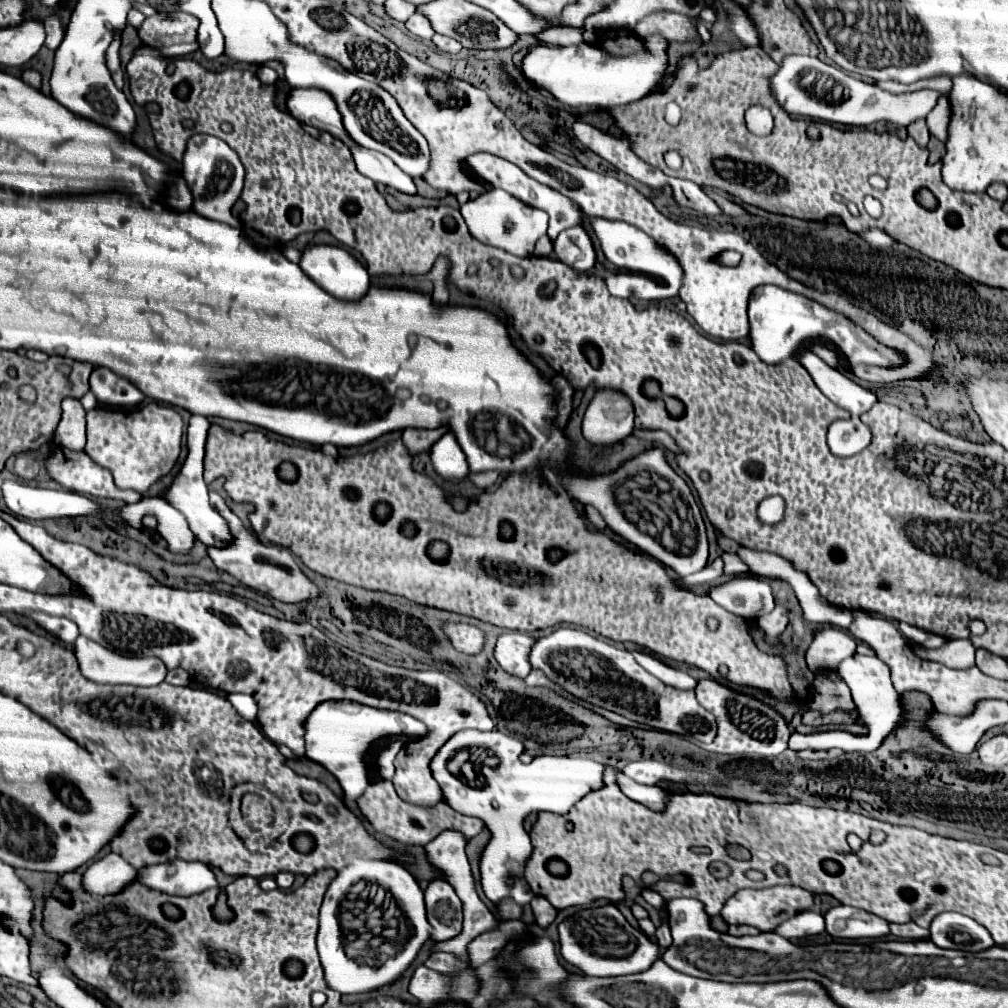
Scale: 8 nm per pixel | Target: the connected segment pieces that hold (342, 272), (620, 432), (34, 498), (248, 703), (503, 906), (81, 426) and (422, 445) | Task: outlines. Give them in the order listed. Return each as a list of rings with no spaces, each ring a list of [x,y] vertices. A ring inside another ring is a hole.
[[[312,246],[306,248],[300,260],[300,268],[308,274],[310,280],[314,280],[322,290],[332,294],[338,300],[344,302],[358,302],[358,298],[364,298],[370,290],[370,276],[366,268],[346,250],[336,246]]]
[[[598,390],[590,402],[582,434],[592,446],[612,446],[622,442],[634,428],[634,410],[622,392]]]
[[[4,480],[2,492],[10,512],[28,520],[90,516],[98,512],[98,506],[92,500],[68,490],[46,490],[14,480]]]
[[[232,694],[228,700],[232,702],[232,706],[236,708],[236,712],[242,718],[246,718],[250,722],[256,722],[256,718],[258,718],[258,702],[254,702],[254,698],[250,698],[246,694]]]
[[[505,898],[497,907],[498,914],[501,915],[500,918],[503,920],[519,920],[523,911],[523,907],[510,898]]]
[[[62,400],[62,420],[56,428],[54,442],[70,450],[84,450],[86,444],[86,410],[80,400]]]
[[[446,426],[442,428],[434,428],[434,430],[418,430],[418,428],[406,428],[402,432],[402,442],[406,444],[406,448],[410,450],[410,454],[418,454],[424,450],[430,450],[432,444],[446,434]]]

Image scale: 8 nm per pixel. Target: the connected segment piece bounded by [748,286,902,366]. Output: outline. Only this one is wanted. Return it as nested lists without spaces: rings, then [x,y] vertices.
[[[756,286],[752,290],[752,298],[748,302],[748,318],[750,318],[750,338],[754,352],[768,364],[778,364],[788,358],[794,358],[798,350],[804,346],[812,346],[816,342],[828,342],[836,346],[836,350],[846,356],[850,366],[870,364],[870,366],[898,366],[902,364],[902,356],[876,342],[862,328],[852,324],[846,316],[832,312],[800,294],[782,290],[778,286]]]

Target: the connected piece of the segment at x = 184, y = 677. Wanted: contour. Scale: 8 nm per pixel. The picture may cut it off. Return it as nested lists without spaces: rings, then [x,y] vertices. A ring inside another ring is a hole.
[[[177,668],[168,671],[165,681],[175,686],[186,686],[190,684],[191,678],[188,672]]]

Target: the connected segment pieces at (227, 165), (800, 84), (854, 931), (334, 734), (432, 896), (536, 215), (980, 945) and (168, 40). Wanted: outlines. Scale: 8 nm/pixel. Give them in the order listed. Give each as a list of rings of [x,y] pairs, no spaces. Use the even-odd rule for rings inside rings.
[[[194,134],[188,140],[188,148],[184,152],[182,160],[182,178],[186,180],[194,202],[192,210],[198,212],[204,218],[226,222],[232,226],[240,226],[238,218],[230,214],[234,202],[240,198],[242,184],[244,184],[244,166],[238,158],[238,154],[220,138],[206,136],[206,134]]]
[[[812,56],[784,58],[778,74],[772,78],[772,92],[788,114],[820,118],[844,126],[868,126],[880,120],[908,126],[918,118],[926,118],[926,114],[934,108],[940,96],[934,90],[920,90],[912,94],[894,96],[890,92],[880,90],[876,84],[868,84],[858,78],[846,76],[844,70],[828,66]]]
[[[844,904],[830,908],[824,918],[832,938],[882,938],[890,932],[888,922],[880,916]]]
[[[346,700],[322,702],[310,712],[310,718],[306,720],[306,758],[322,764],[338,780],[346,800],[356,800],[370,784],[366,764],[366,754],[370,746],[384,736],[398,734],[420,738],[426,734],[426,726],[420,720],[396,710],[378,710],[372,706],[362,706],[360,702]]]
[[[432,880],[426,890],[428,922],[434,926],[432,938],[436,942],[450,940],[462,930],[462,900],[446,880]]]
[[[504,190],[484,192],[478,198],[468,200],[460,206],[459,210],[470,234],[476,240],[520,257],[532,255],[536,240],[540,236],[544,236],[548,230],[548,216],[542,210],[536,210],[536,208],[512,198]]]
[[[944,912],[932,920],[930,940],[940,948],[980,952],[994,946],[990,932],[960,912]]]
[[[158,12],[156,16],[150,16],[142,22],[142,26],[138,28],[138,34],[140,34],[142,42],[162,50],[166,56],[186,56],[186,54],[198,50],[196,30],[198,30],[198,18],[194,18],[192,14],[186,14],[186,12]]]

